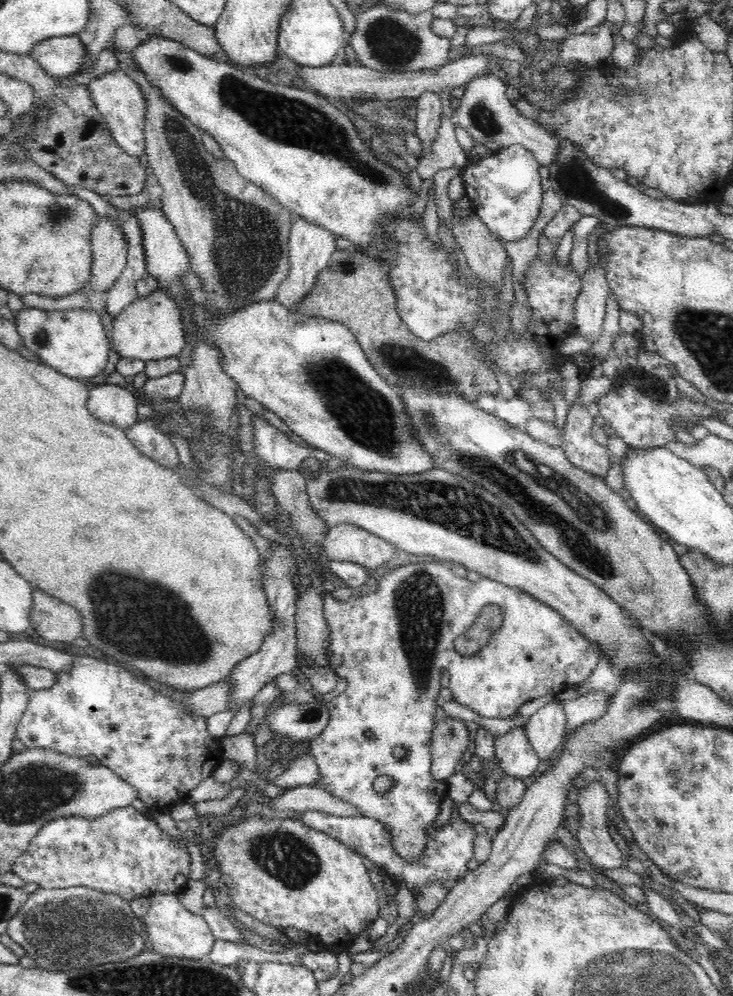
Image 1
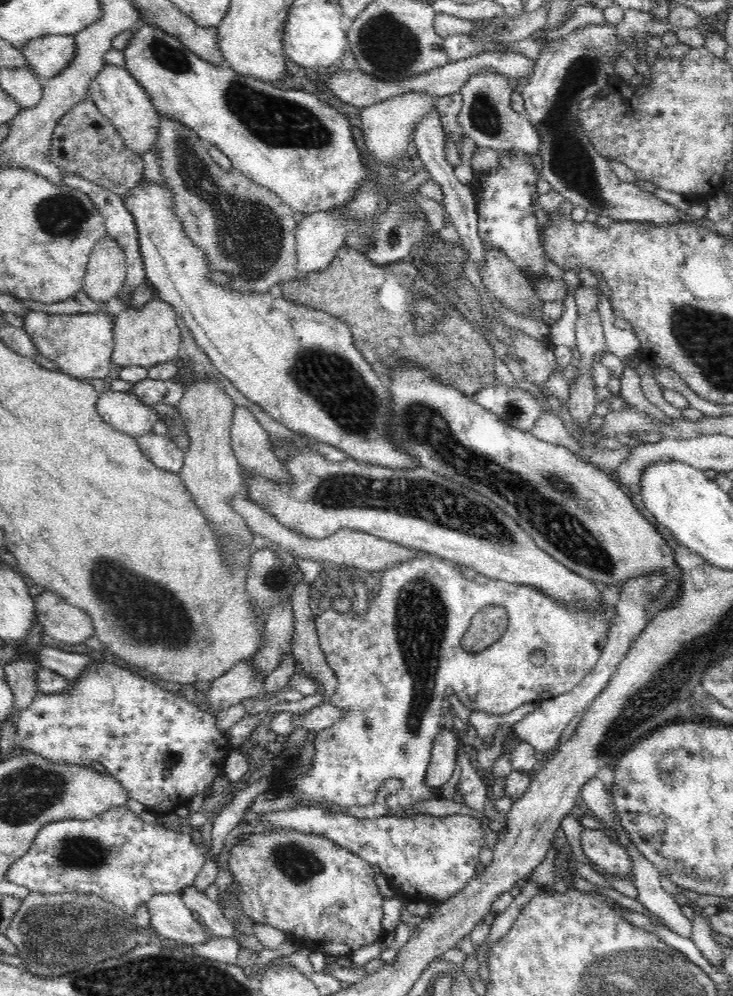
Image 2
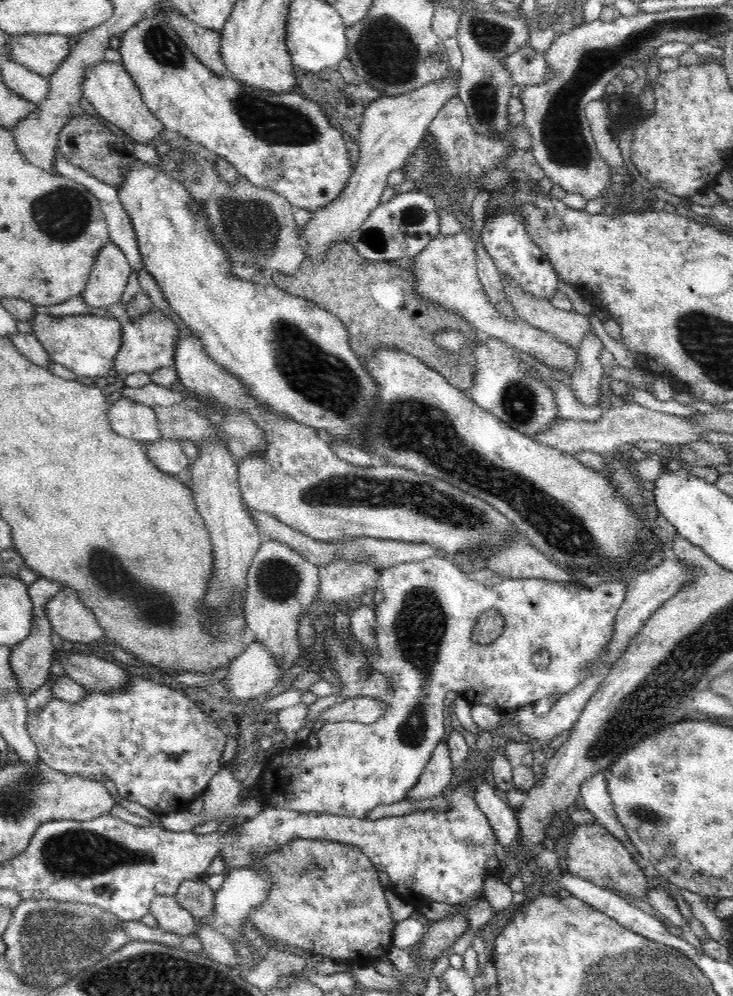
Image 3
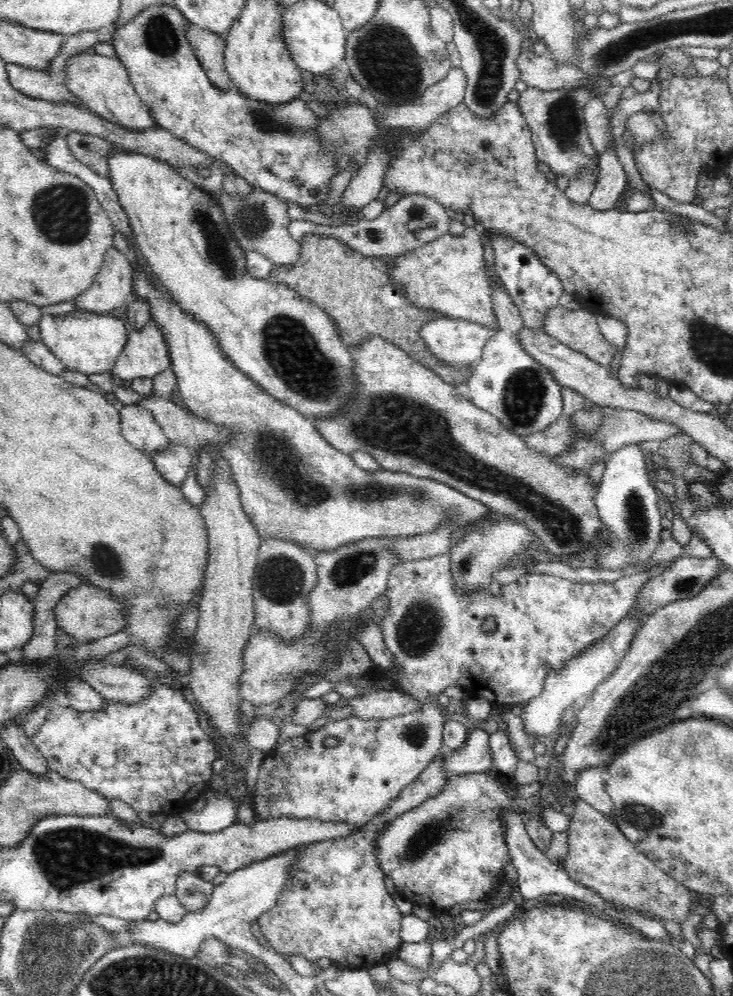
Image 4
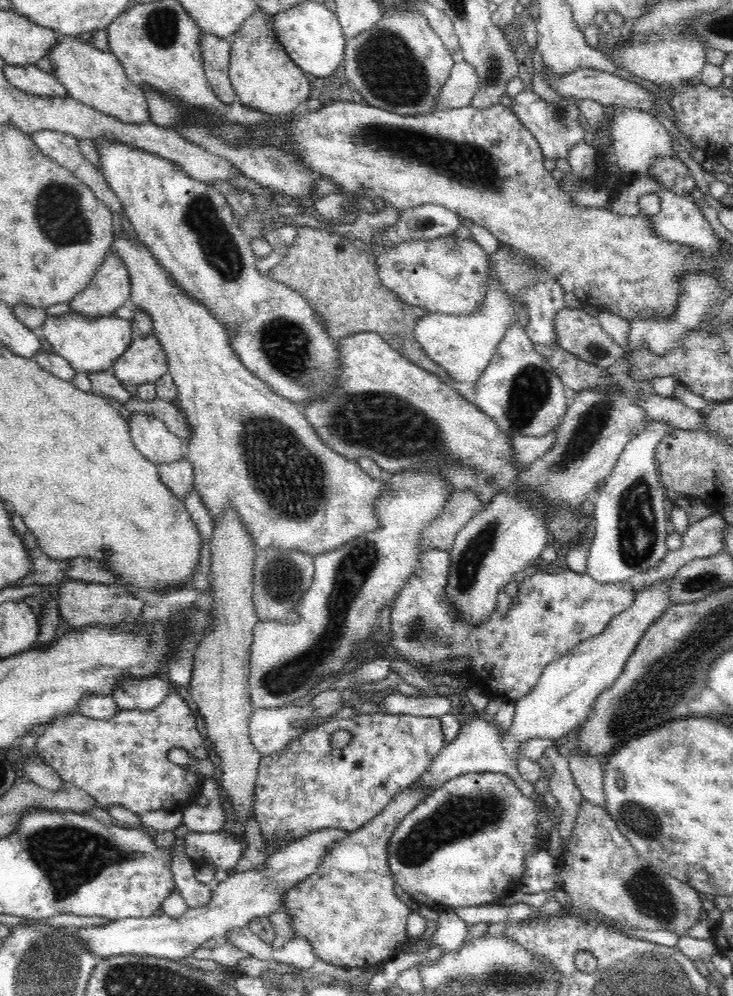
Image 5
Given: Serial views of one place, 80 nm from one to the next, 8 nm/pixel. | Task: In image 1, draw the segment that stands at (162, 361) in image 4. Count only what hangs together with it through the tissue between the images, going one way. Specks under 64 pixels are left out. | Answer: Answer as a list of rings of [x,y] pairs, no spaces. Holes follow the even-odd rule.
[[[160,288],[144,298],[134,300],[131,305],[113,318],[110,332],[111,347],[121,358],[130,360],[137,358],[145,363],[150,360],[178,356],[186,344],[184,341],[186,334],[181,321],[182,307],[179,304],[180,301]]]

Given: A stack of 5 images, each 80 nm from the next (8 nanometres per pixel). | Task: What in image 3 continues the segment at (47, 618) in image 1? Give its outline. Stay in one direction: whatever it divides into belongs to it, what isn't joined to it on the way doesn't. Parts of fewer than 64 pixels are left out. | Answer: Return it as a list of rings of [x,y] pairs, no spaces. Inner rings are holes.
[[[76,590],[60,591],[47,605],[47,616],[53,633],[64,641],[89,643],[105,636],[93,610],[83,604]]]

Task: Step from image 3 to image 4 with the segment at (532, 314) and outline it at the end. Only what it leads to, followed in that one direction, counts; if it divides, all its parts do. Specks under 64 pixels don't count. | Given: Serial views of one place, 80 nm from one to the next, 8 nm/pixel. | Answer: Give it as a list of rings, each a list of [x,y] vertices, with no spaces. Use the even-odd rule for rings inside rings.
[[[560,305],[550,308],[544,318],[544,332],[572,350],[585,354],[590,360],[608,367],[616,353],[611,342],[602,334],[597,312],[581,308],[568,310]]]

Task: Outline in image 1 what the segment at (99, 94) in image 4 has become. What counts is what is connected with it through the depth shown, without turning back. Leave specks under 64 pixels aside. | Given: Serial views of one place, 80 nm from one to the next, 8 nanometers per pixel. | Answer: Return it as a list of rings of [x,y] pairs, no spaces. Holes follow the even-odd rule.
[[[122,69],[108,71],[86,86],[96,103],[97,110],[108,122],[114,141],[128,154],[141,157],[146,151],[147,104],[140,85]]]

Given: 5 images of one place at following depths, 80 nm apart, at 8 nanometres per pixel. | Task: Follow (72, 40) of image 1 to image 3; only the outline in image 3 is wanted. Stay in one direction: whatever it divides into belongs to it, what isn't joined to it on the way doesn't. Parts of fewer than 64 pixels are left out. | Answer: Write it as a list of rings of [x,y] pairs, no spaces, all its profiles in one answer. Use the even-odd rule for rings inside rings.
[[[57,34],[7,35],[9,56],[31,71],[50,78],[72,50],[69,37]]]

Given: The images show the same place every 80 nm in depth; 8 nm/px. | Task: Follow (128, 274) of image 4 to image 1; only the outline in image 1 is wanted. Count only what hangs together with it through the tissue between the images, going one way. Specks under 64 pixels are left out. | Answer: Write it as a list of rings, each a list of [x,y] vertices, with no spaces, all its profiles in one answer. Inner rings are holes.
[[[98,214],[98,224],[96,228],[92,230],[92,272],[89,278],[92,290],[96,292],[108,292],[114,282],[120,278],[124,266],[127,262],[128,254],[128,241],[123,230],[119,228],[119,222],[117,218],[104,218]]]

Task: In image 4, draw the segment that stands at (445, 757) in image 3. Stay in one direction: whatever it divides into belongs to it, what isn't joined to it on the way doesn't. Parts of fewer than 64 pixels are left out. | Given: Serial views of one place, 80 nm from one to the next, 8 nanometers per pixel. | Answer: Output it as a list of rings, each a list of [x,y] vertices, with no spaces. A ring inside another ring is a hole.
[[[441,752],[436,754],[428,768],[411,785],[404,788],[385,811],[371,818],[361,829],[345,837],[298,846],[299,862],[295,865],[292,876],[284,884],[272,910],[260,914],[258,918],[261,934],[267,939],[273,952],[296,953],[307,959],[328,958],[333,962],[335,970],[352,967],[368,969],[377,963],[387,963],[396,956],[401,945],[400,922],[403,914],[394,903],[393,895],[386,888],[386,874],[376,857],[374,840],[378,838],[378,834],[382,834],[388,822],[420,806],[444,788],[449,777],[443,770],[444,756]]]

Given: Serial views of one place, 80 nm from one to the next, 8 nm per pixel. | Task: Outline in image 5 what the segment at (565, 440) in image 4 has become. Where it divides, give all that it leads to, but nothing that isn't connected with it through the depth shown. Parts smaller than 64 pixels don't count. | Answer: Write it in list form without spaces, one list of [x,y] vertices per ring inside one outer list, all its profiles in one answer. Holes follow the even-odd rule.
[[[554,428],[546,436],[513,436],[511,438],[513,462],[529,465],[537,458],[544,456],[556,442],[556,433],[557,428]]]

